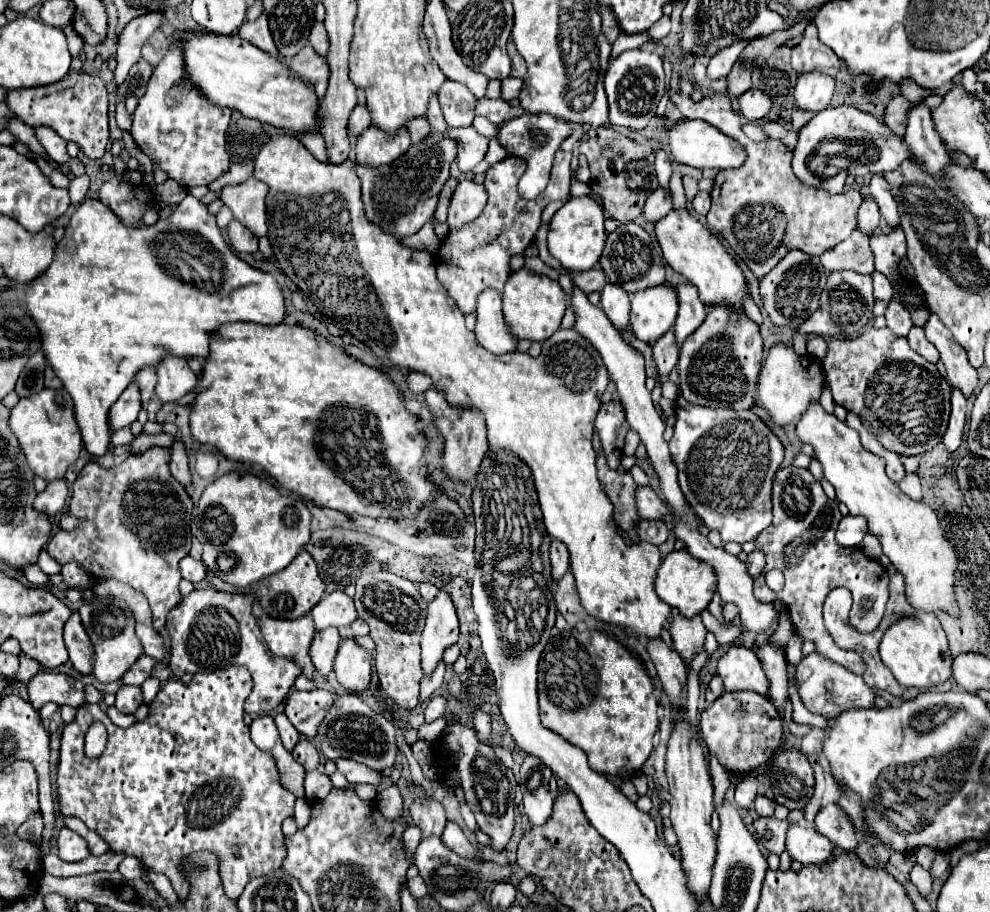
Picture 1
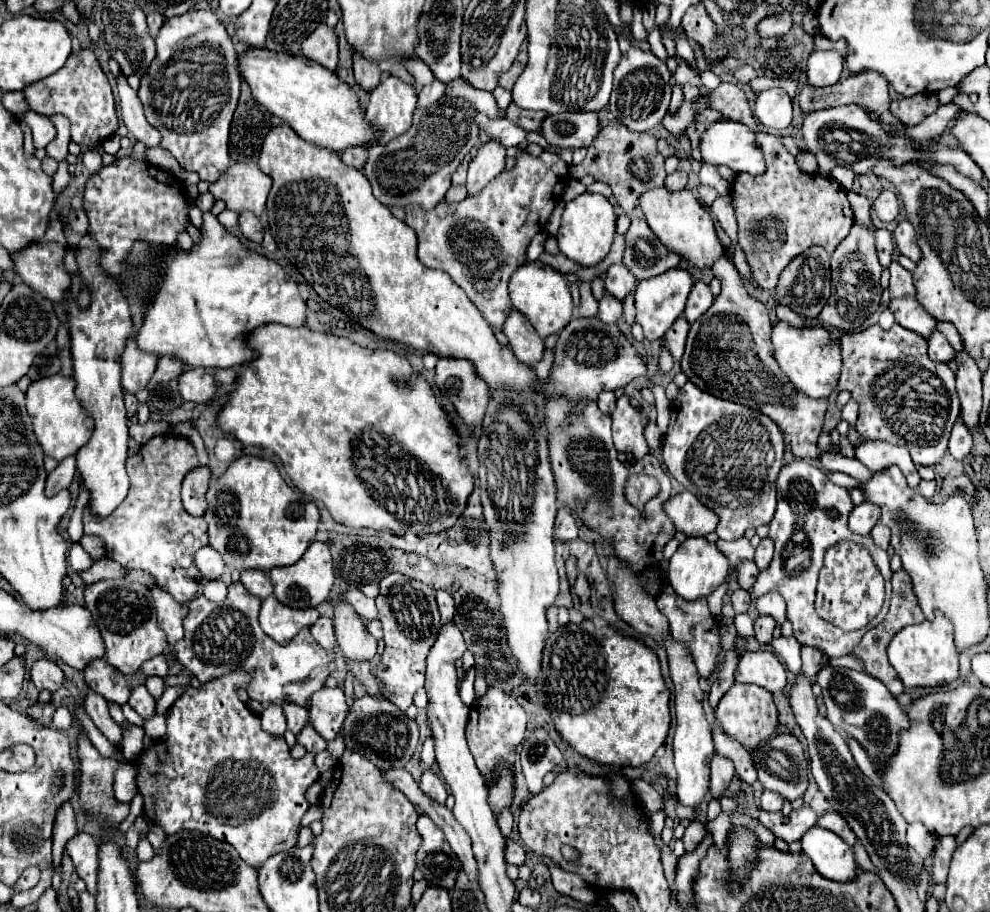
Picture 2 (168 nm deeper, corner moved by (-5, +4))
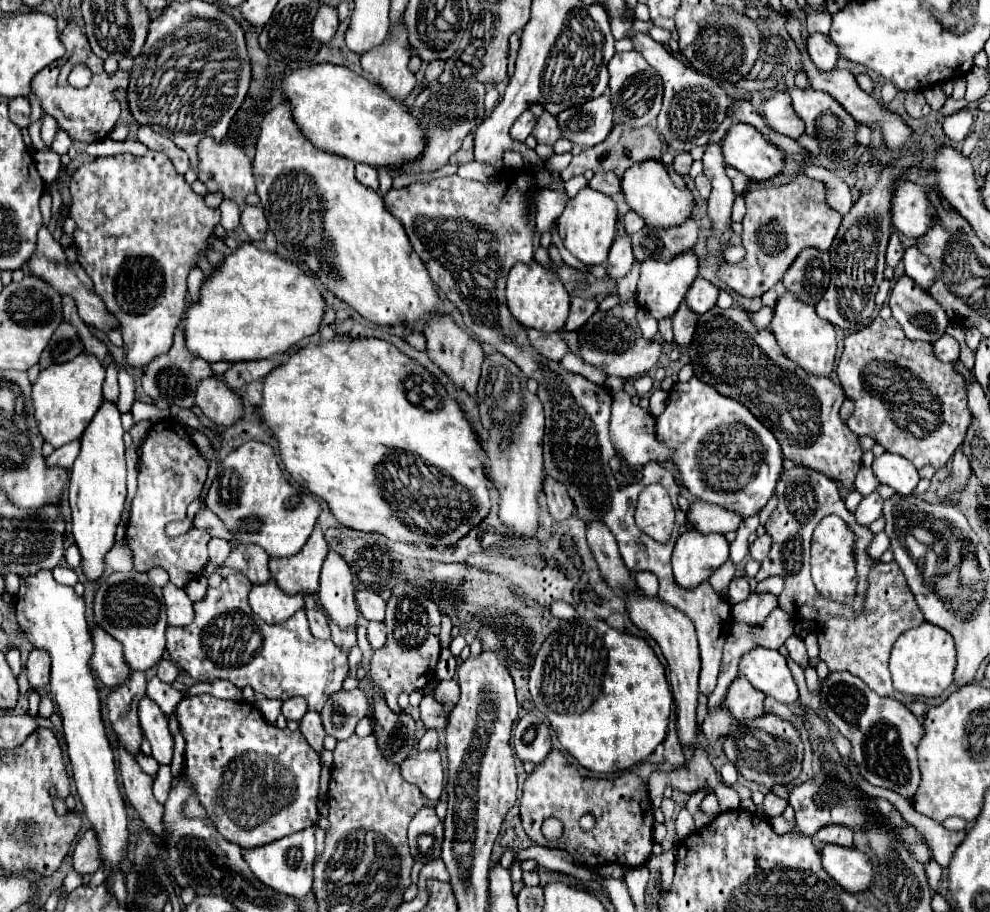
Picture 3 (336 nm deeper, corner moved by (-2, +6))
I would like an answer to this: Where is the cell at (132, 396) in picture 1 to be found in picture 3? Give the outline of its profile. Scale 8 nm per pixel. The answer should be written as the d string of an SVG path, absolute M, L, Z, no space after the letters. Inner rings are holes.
M149 151L143 157L125 153L83 163L71 177L71 219L77 223L79 265L91 277L95 293L119 321L125 367L143 369L173 343L173 333L187 307L189 269L195 265L197 253L207 251L207 237L219 223L219 209L209 209L203 203L203 197L173 169L167 155Z

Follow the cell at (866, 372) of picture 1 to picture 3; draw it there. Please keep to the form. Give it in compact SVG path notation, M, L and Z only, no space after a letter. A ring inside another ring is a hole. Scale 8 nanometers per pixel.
M877 317L871 325L849 335L843 345L843 355L837 363L837 377L847 397L855 401L855 411L847 421L847 427L855 435L867 435L881 443L889 453L899 453L909 459L917 469L931 465L941 469L955 449L963 443L965 431L971 423L971 413L967 409L963 377L955 373L951 363L937 361L933 357L931 343L911 341L903 335L903 329L895 319L883 321Z

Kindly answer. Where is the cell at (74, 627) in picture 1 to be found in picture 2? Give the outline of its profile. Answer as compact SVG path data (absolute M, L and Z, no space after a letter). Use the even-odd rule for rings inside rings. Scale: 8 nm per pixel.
M94 661L94 665L90 665L90 669L86 669L84 675L90 689L102 695L106 701L118 703L118 705L128 703L132 689L126 677L106 661Z

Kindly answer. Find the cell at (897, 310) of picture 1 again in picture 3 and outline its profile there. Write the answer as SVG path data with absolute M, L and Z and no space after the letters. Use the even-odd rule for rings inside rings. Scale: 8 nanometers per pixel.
M905 273L897 279L889 293L889 307L907 339L933 343L945 333L949 323L945 311Z

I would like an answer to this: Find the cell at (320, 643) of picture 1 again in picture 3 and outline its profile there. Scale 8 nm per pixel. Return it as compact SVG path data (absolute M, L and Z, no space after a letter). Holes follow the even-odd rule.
M307 609L307 619L309 619L311 633L313 633L317 639L331 639L329 621L327 621L327 617L325 617L323 611L319 611L319 609Z

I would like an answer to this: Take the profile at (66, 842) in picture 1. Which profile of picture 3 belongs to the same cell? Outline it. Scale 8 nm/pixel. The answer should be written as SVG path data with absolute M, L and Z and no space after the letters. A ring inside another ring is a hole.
M91 829L83 833L73 849L73 869L81 875L93 875L99 869L99 849Z

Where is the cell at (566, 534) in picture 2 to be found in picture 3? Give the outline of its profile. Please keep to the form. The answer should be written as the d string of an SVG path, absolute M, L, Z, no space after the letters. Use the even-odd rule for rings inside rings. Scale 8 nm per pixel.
M545 475L543 489L545 489L547 509L549 509L551 517L553 517L555 521L565 521L565 519L569 519L569 517L573 515L575 507L573 507L573 501L571 501L567 489L565 489L559 481L551 479L549 475Z

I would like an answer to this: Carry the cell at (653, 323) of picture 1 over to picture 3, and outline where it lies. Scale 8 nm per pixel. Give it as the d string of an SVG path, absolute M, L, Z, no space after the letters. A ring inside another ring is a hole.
M693 251L681 253L677 259L671 259L669 263L661 263L661 261L647 261L641 263L641 279L637 285L637 303L641 309L649 311L653 319L661 321L665 317L671 317L677 307L681 305L685 293L689 291L691 283L697 277L697 257Z

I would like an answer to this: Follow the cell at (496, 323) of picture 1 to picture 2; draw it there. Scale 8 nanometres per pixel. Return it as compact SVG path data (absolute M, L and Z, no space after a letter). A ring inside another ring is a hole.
M512 309L510 317L504 323L504 335L510 341L510 349L522 363L538 363L544 357L546 345L544 339L534 331L530 321L516 309Z

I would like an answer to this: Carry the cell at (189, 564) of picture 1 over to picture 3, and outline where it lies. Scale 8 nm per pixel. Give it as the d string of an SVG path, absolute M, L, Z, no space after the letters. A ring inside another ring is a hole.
M211 539L209 541L209 561L215 565L215 567L221 567L223 565L223 561L229 557L229 553L231 553L231 545L229 545L229 541L227 539Z

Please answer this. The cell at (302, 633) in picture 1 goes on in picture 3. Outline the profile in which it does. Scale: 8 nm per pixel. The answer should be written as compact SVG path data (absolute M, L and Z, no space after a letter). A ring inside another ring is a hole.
M273 581L267 585L253 585L249 605L265 623L283 623L295 615L295 611L305 609L301 595L285 595Z

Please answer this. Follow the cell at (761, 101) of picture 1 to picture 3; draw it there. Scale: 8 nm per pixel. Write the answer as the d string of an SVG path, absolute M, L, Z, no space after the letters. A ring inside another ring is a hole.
M775 91L771 97L765 99L763 117L773 131L791 139L797 139L805 131L803 121L795 115L791 107L791 97L787 91Z

